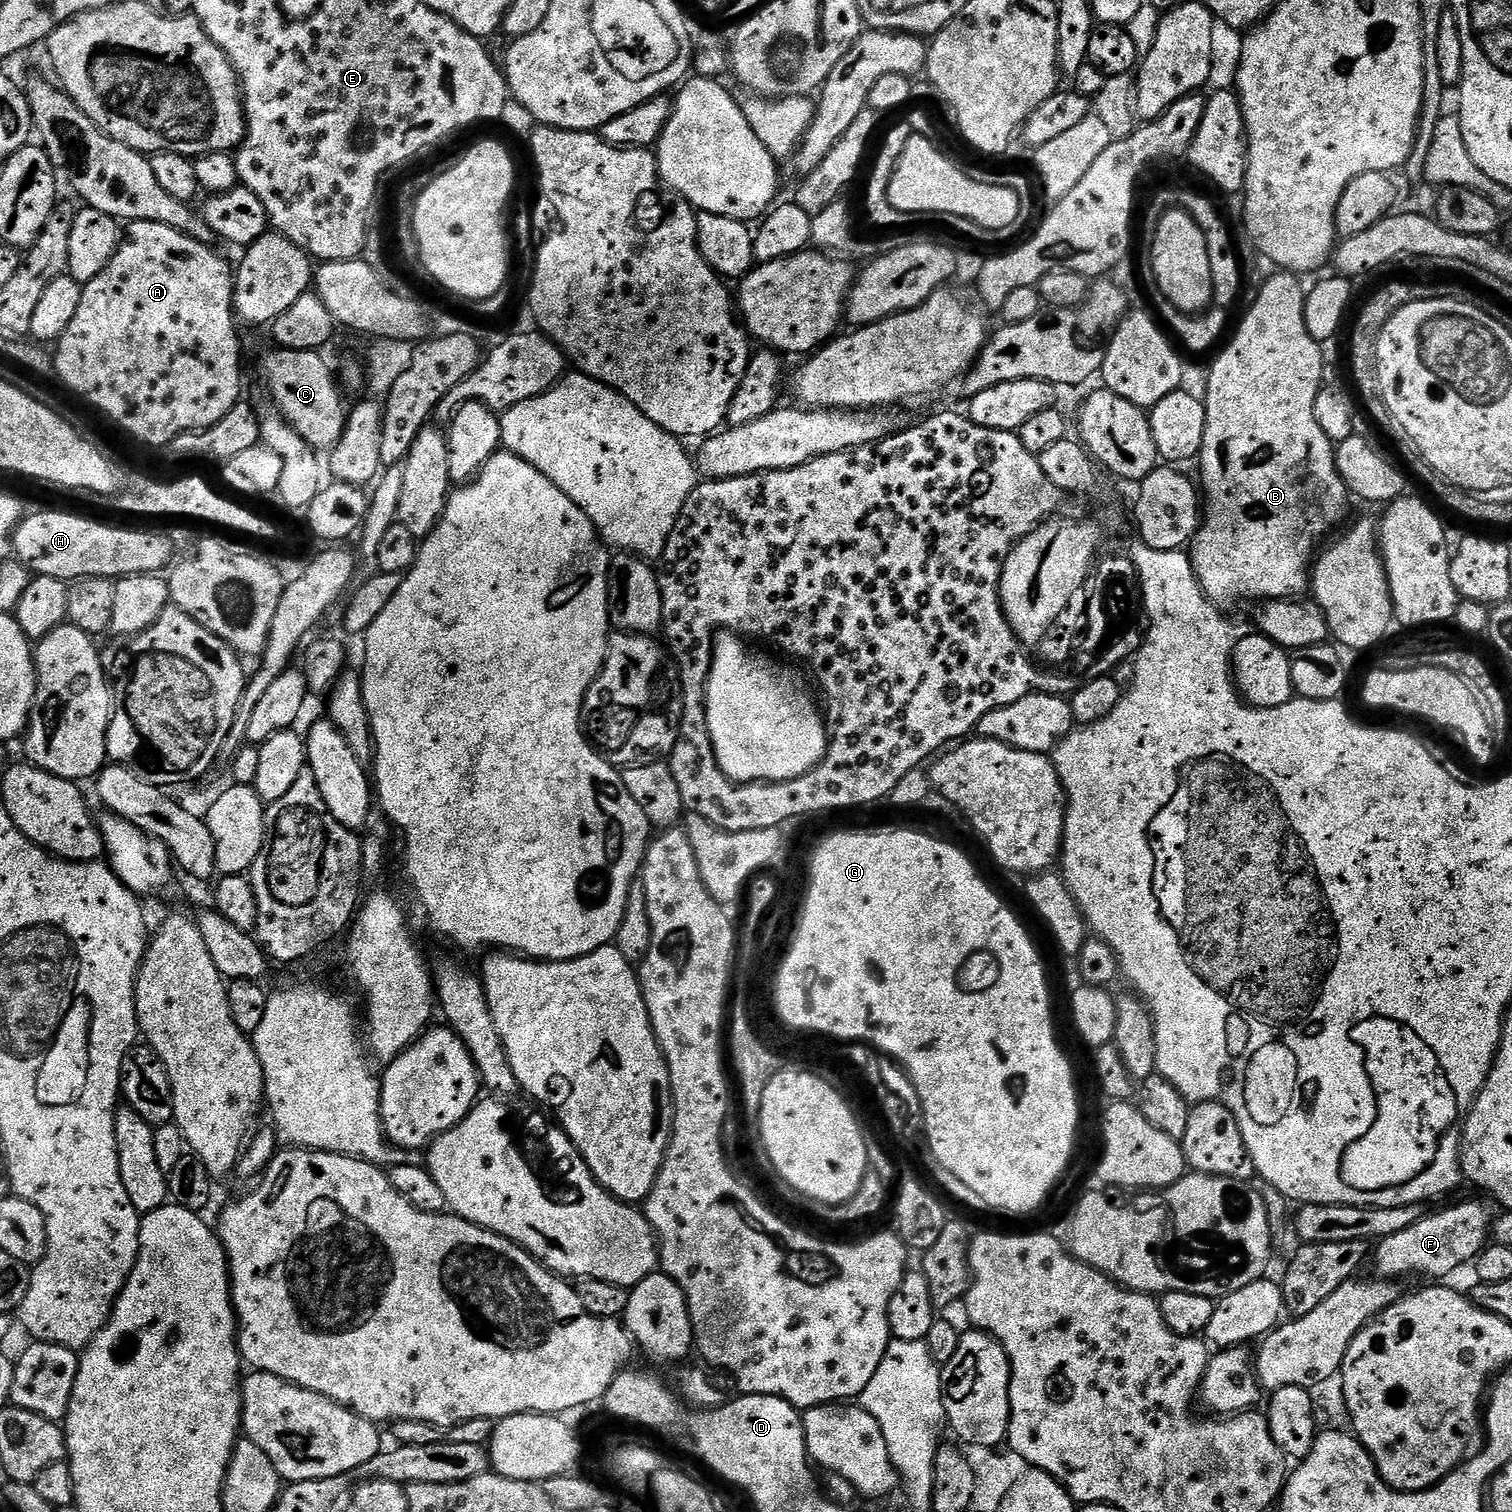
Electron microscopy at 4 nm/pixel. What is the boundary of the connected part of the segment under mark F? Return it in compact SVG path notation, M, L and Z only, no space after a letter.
M1464 1200L1453 1208L1444 1208L1441 1212L1429 1211L1414 1226L1406 1226L1406 1230L1398 1230L1398 1234L1390 1234L1390 1238L1379 1241L1374 1248L1376 1258L1375 1275L1380 1278L1400 1278L1396 1276L1448 1276L1455 1268L1463 1264L1471 1265L1476 1257L1488 1247L1492 1236L1494 1212L1491 1212L1480 1200Z

